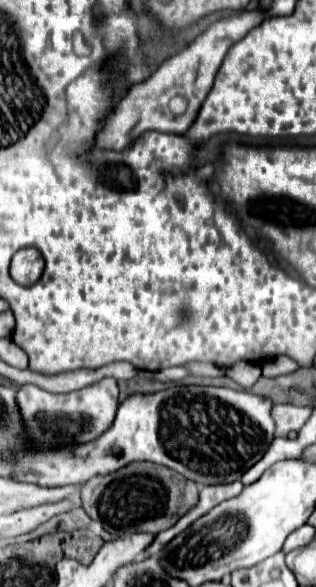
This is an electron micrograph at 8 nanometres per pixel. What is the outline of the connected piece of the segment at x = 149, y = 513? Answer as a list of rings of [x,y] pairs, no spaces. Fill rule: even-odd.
[[[132,462],[124,470],[118,470],[110,476],[92,478],[82,486],[82,508],[84,512],[100,522],[112,532],[150,532],[158,534],[168,530],[186,514],[198,500],[198,486],[188,482],[184,476],[156,466],[152,462]],[[188,506],[188,508],[186,508]]]

